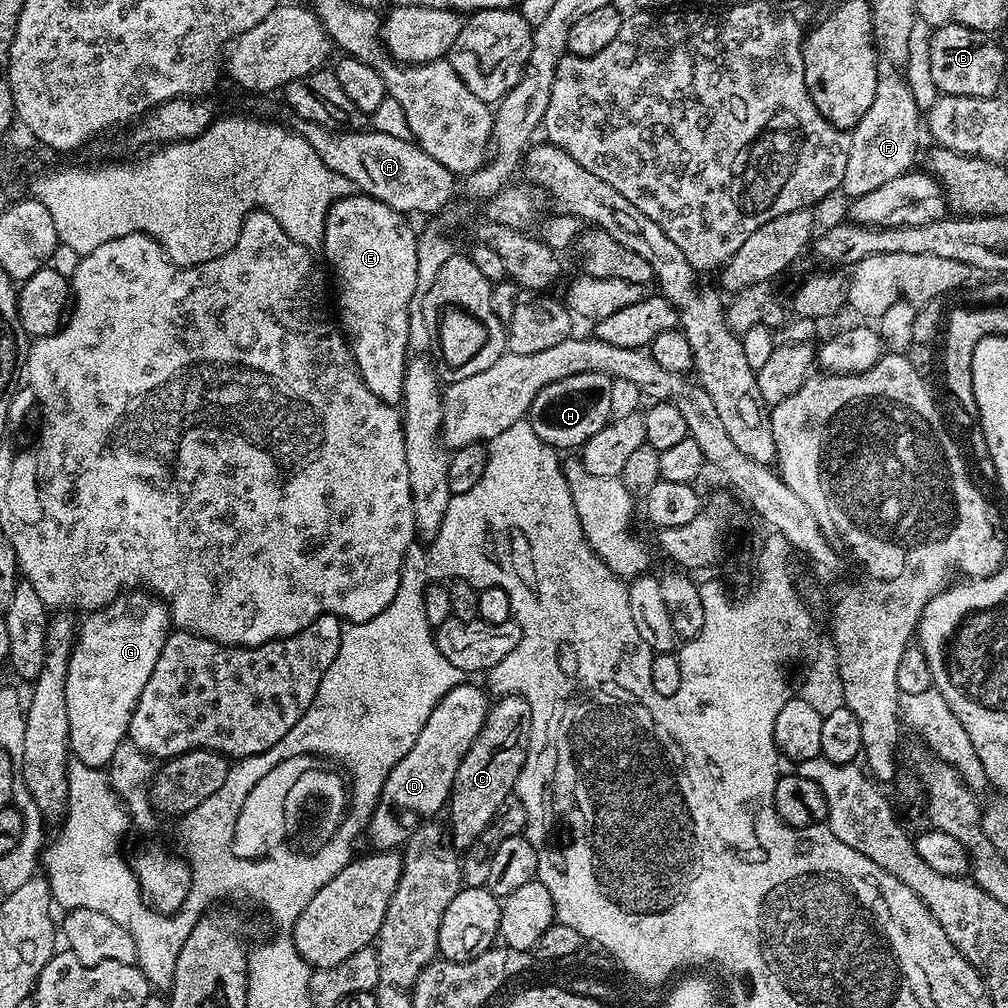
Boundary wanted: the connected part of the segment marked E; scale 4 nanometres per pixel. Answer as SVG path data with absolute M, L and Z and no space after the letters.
M363 194L343 196L338 202L332 204L332 209L328 212L328 217L324 223L324 242L322 245L322 253L324 252L329 266L332 267L333 274L336 275L336 300L340 303L338 324L347 339L349 348L352 350L352 356L356 360L356 368L360 371L360 377L364 379L370 392L379 400L395 405L399 405L404 399L404 367L410 355L408 346L410 314L408 311L410 310L410 302L416 293L416 282L418 280L418 246L416 245L418 232L417 229L414 230L408 225L408 220L409 217L405 213L378 202L373 196L365 196Z

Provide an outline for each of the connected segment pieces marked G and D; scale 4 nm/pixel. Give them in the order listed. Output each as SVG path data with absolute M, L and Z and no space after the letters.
M142 590L120 593L106 607L87 613L83 619L75 633L66 674L69 751L88 766L104 768L127 737L130 718L146 682L150 682L172 623L166 603Z
M463 682L444 695L438 706L434 706L434 714L430 714L426 726L422 726L418 742L410 746L410 754L406 754L406 758L390 770L380 791L380 801L366 829L366 840L368 836L373 849L399 849L408 843L410 830L417 827L416 816L432 818L435 812L445 811L448 798L452 795L454 774L458 774L462 758L466 758L474 738L478 738L488 717L490 696L479 686Z

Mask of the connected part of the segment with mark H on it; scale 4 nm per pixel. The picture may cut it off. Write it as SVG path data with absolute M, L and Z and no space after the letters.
M587 372L572 376L568 382L569 384L560 380L552 382L550 386L542 386L542 390L538 390L538 394L534 394L534 402L528 408L526 419L530 426L534 426L534 434L538 434L538 438L542 438L542 442L546 442L550 447L557 450L565 450L564 448L580 450L583 449L587 440L594 438L594 434L598 434L598 430L602 430L612 418L610 386L613 379L601 372Z

